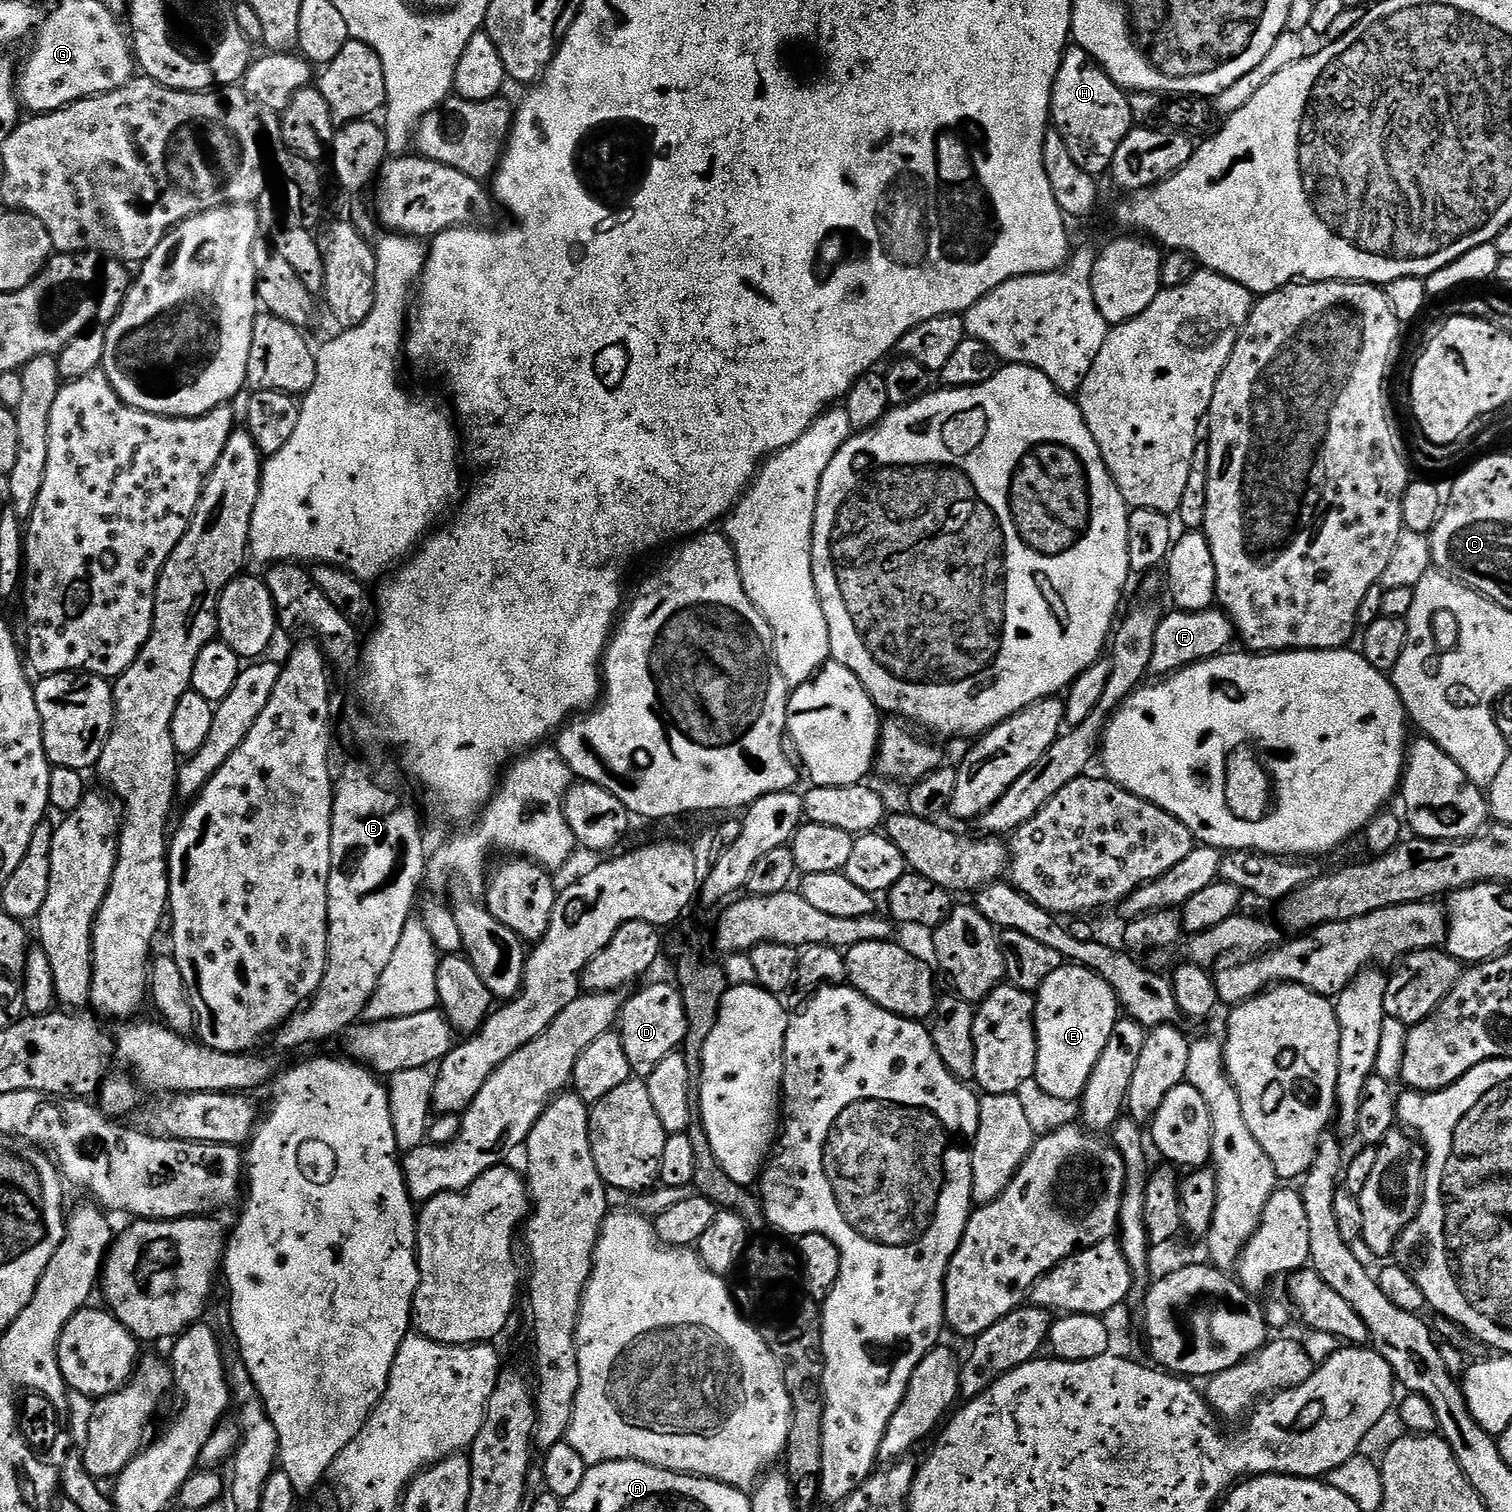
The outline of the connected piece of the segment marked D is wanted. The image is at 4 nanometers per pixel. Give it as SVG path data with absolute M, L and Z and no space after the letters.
M675 983L652 984L641 992L633 994L623 1001L618 1017L620 1041L626 1050L626 1059L630 1061L633 1073L646 1078L670 1053L683 1045L688 1033L686 1010L682 1006L680 989Z

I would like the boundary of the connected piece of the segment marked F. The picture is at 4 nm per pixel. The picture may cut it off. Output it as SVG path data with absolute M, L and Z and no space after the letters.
M1213 606L1201 612L1181 612L1172 610L1172 613L1161 615L1158 634L1154 636L1154 658L1152 659L1151 671L1157 672L1157 677L1167 678L1173 672L1188 667L1189 664L1196 664L1200 660L1208 660L1211 656L1219 656L1233 647L1237 639L1236 628L1228 613L1219 607Z

